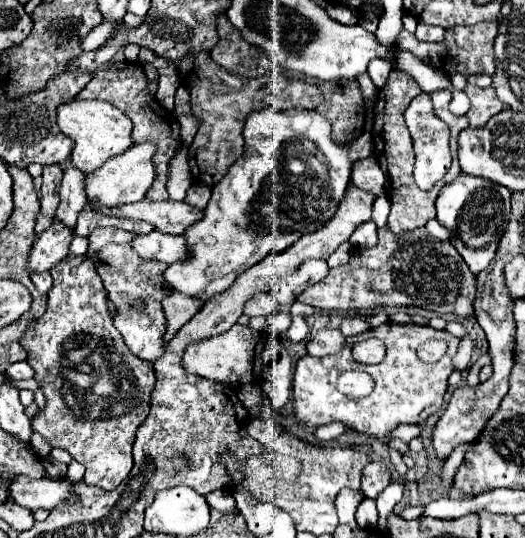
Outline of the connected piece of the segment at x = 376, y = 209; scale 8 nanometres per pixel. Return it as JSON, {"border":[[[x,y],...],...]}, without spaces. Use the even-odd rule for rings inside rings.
{"border":[[[381,194],[381,196],[375,198],[375,204],[373,204],[373,222],[375,222],[379,228],[383,228],[383,226],[387,224],[389,208],[391,208],[391,204],[389,204],[389,198],[387,198],[385,194]]]}

